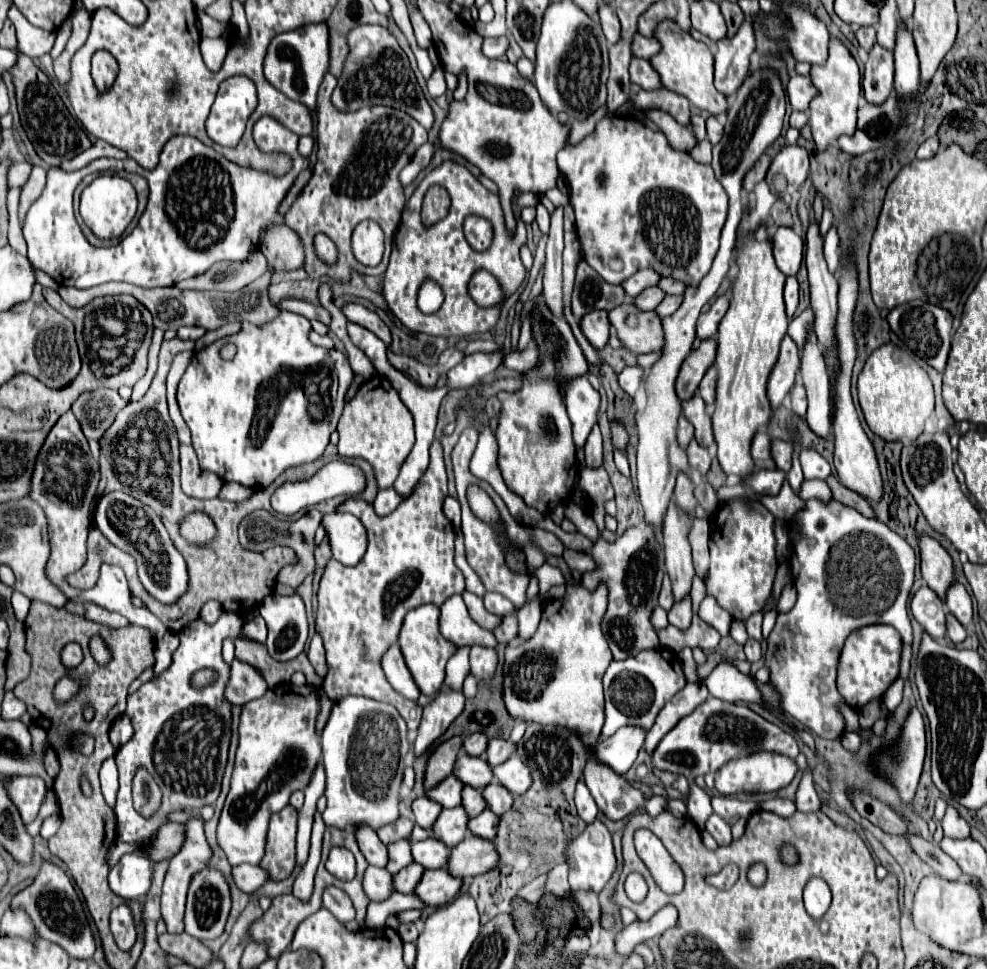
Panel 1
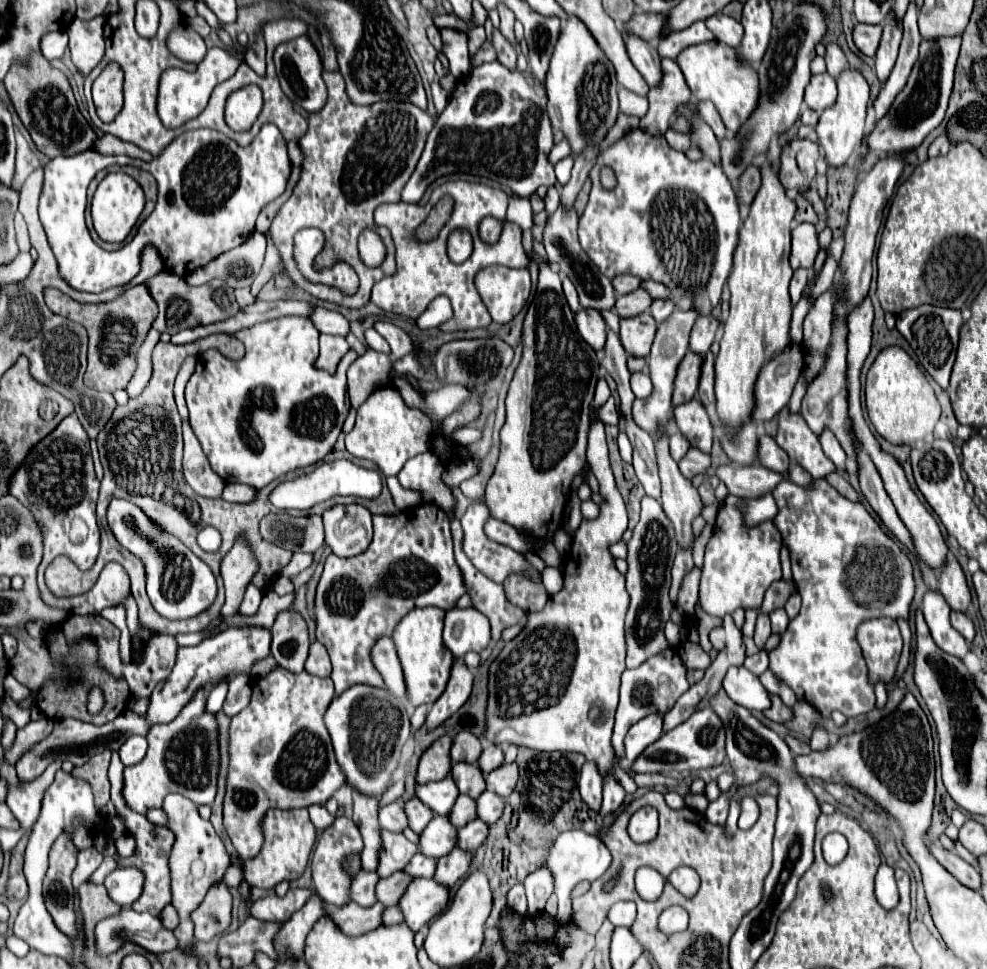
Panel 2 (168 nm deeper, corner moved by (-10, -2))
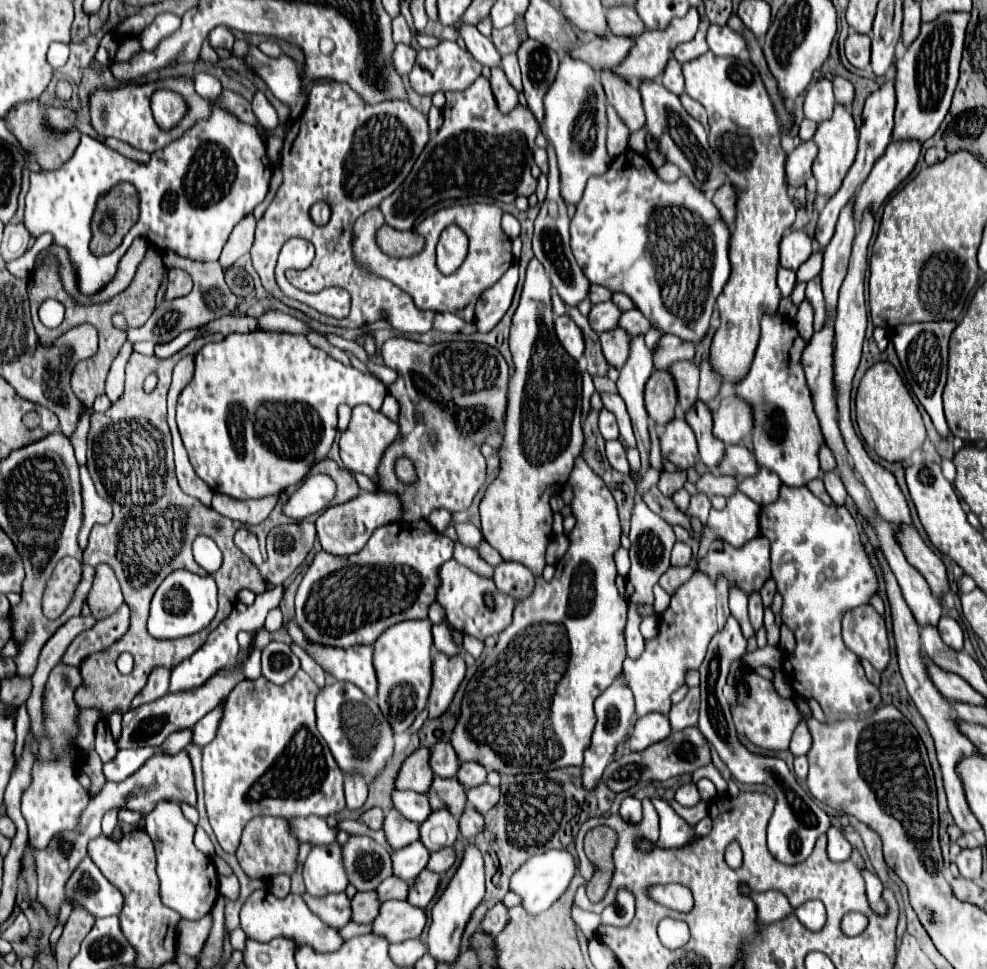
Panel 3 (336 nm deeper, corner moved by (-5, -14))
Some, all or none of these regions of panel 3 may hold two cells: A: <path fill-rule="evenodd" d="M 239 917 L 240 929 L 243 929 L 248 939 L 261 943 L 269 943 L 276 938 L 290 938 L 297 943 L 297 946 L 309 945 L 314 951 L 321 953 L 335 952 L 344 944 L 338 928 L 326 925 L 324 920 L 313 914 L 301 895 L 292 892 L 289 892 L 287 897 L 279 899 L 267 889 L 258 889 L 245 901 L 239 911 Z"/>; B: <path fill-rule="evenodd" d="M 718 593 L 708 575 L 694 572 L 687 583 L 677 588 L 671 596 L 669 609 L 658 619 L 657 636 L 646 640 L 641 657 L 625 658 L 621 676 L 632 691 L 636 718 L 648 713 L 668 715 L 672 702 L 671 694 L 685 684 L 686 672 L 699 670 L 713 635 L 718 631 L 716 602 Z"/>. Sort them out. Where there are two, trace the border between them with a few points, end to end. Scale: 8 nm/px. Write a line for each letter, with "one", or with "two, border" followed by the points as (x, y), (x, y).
A: one
B: one

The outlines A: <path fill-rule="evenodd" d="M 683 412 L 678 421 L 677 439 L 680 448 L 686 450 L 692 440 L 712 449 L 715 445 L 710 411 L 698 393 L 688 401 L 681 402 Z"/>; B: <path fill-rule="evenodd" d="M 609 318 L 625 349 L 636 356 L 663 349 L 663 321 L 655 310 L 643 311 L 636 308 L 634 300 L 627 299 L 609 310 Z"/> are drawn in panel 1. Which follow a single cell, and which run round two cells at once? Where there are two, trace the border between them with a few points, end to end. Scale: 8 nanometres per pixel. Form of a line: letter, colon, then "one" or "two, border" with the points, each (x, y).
A: two, border (682, 415), (692, 425), (695, 439)
B: one

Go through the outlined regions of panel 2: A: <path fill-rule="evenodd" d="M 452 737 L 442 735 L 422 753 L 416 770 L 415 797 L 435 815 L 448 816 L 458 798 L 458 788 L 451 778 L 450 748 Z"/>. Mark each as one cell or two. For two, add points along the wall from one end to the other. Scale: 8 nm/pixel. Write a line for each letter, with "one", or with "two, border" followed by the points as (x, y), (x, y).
A: two, border (450, 775), (448, 774), (439, 780), (417, 784)

